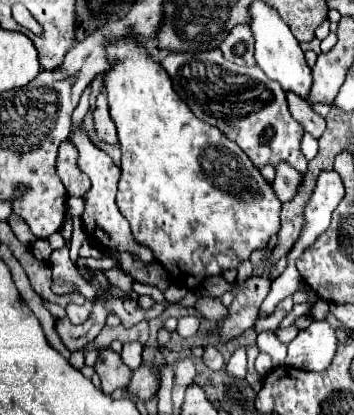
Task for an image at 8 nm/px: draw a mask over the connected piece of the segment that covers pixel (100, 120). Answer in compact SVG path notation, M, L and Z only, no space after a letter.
M105 94L97 96L95 110L93 110L93 122L95 122L95 130L97 130L99 140L109 142L109 144L117 144L117 130L115 130L115 124L111 122Z

